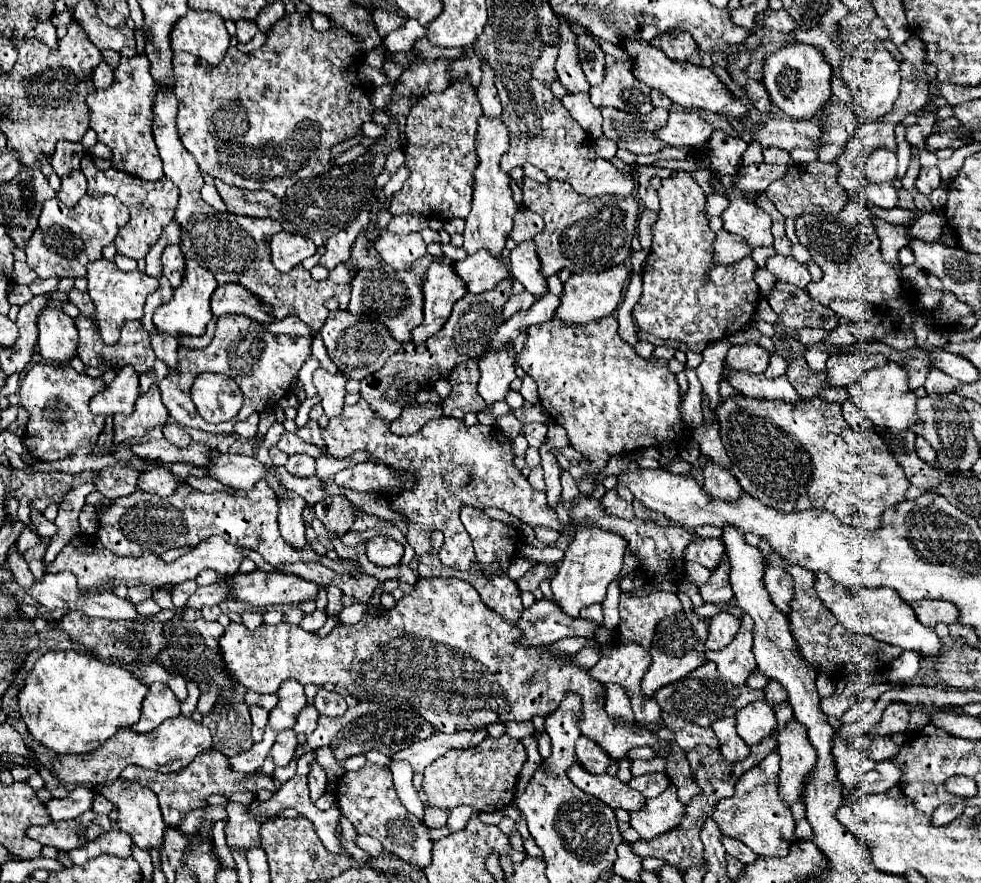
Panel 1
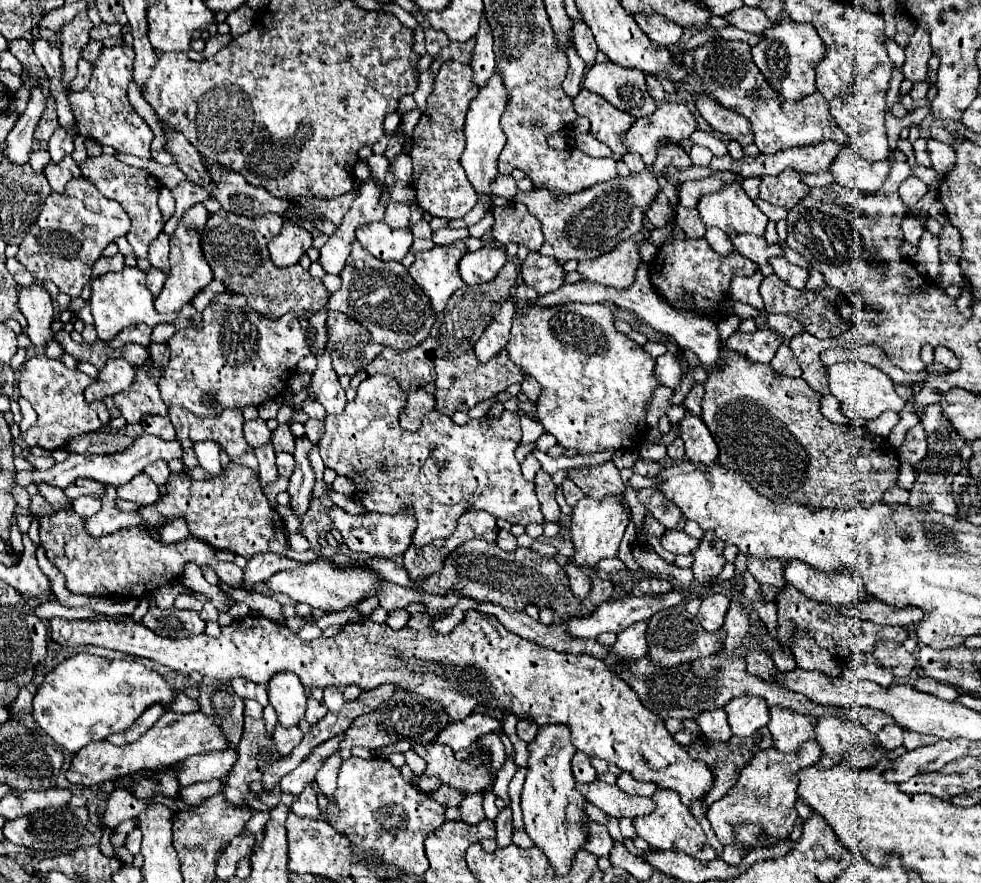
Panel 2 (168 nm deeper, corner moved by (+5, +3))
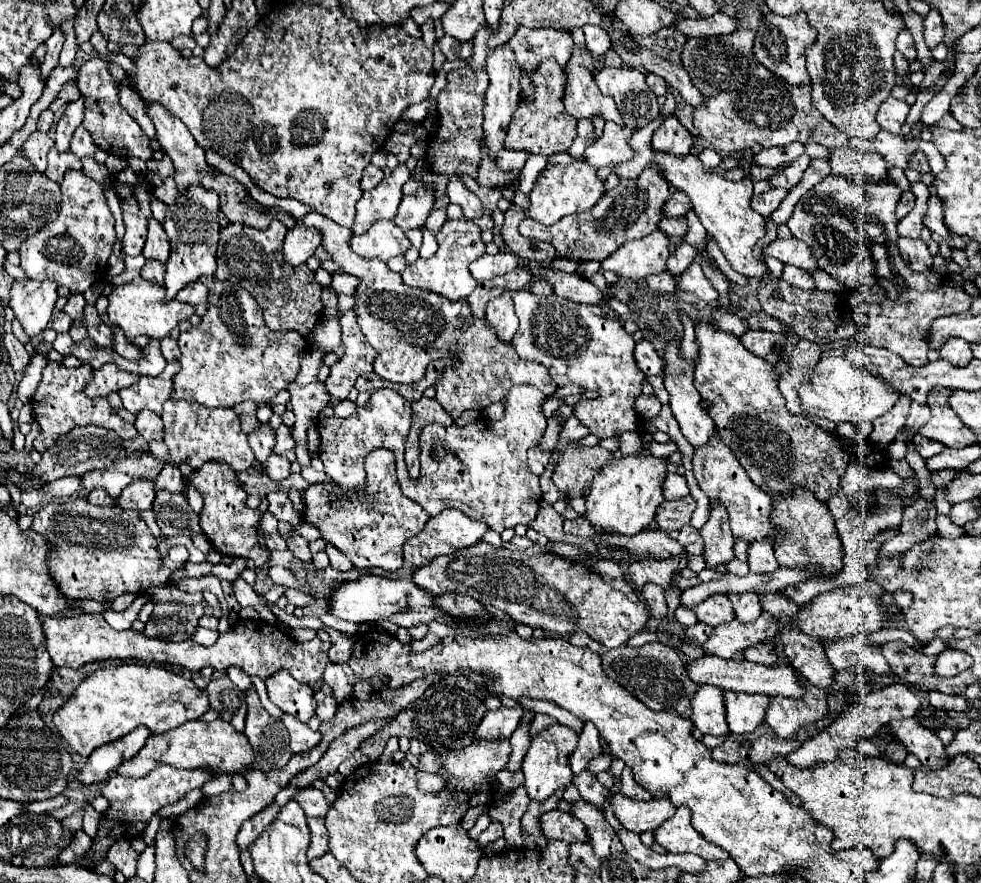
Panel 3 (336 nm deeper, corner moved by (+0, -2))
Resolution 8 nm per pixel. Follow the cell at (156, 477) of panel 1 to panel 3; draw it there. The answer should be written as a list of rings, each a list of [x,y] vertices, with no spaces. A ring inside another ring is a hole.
[[[133,481],[119,495],[119,507],[133,509],[133,511],[145,511],[145,509],[151,509],[153,497],[155,497],[153,481]]]

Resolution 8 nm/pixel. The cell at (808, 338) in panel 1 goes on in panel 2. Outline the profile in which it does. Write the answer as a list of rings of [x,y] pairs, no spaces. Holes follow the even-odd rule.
[[[770,314],[770,316],[768,316],[768,326],[770,326],[774,332],[778,332],[782,338],[786,338],[786,340],[790,340],[790,338],[798,336],[800,332],[804,332],[804,326],[802,326],[798,320],[790,318],[790,316]]]

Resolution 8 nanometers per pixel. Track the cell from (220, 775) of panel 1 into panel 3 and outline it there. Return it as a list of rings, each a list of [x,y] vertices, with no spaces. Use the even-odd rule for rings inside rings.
[[[311,787],[309,789],[301,789],[295,795],[295,799],[303,805],[303,809],[305,809],[305,813],[309,817],[321,817],[321,819],[325,819],[327,811],[331,807],[331,803],[325,799],[325,795],[321,791],[317,791],[317,789],[311,789]]]

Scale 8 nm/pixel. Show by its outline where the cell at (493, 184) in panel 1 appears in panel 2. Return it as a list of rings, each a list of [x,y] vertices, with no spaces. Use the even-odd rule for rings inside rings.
[[[494,74],[488,86],[480,88],[478,96],[470,102],[466,124],[464,124],[464,136],[466,136],[466,150],[462,154],[462,166],[466,170],[468,180],[472,182],[478,196],[488,196],[492,200],[492,180],[498,178],[498,156],[506,144],[506,134],[500,126],[500,118],[506,110],[506,92],[504,86],[500,86],[500,76]]]

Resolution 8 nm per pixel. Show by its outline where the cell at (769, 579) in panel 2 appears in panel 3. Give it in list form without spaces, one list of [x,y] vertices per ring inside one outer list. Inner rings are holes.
[[[753,541],[749,545],[749,557],[747,557],[749,569],[753,573],[771,573],[777,569],[777,559],[773,555],[773,545],[769,541]]]

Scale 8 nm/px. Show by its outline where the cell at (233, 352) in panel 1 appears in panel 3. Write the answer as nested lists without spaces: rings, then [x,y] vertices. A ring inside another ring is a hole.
[[[199,279],[209,289],[209,309],[205,317],[201,319],[199,327],[193,327],[179,335],[179,347],[181,347],[181,371],[177,373],[177,379],[173,381],[173,399],[185,399],[195,401],[205,407],[233,407],[241,401],[255,401],[255,403],[267,403],[271,397],[275,397],[289,381],[295,381],[299,373],[299,361],[307,349],[307,341],[299,333],[273,333],[265,321],[261,307],[253,301],[245,289],[229,283],[229,281],[217,281],[217,279]]]

